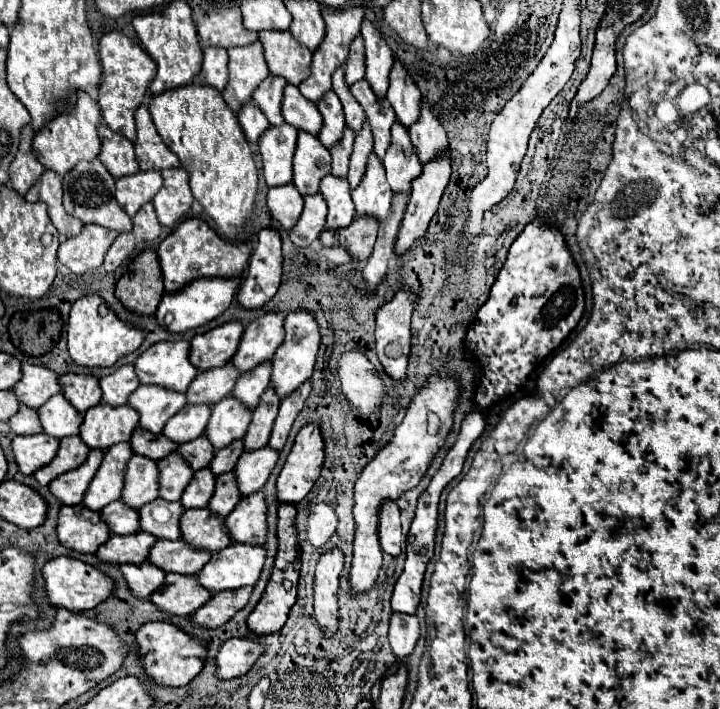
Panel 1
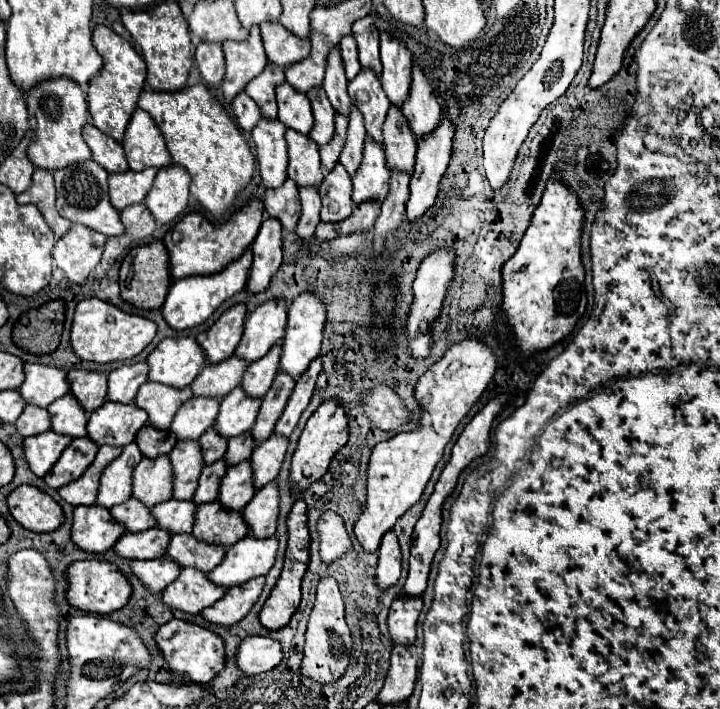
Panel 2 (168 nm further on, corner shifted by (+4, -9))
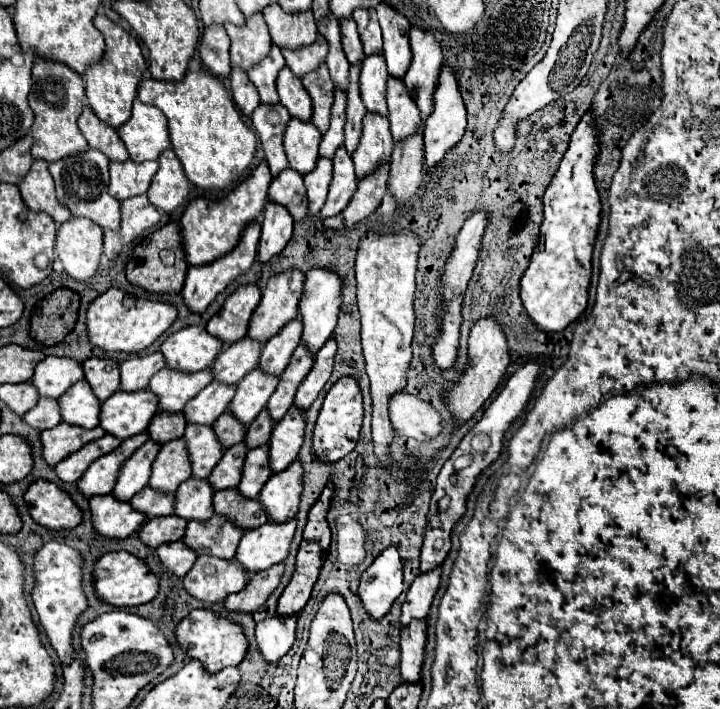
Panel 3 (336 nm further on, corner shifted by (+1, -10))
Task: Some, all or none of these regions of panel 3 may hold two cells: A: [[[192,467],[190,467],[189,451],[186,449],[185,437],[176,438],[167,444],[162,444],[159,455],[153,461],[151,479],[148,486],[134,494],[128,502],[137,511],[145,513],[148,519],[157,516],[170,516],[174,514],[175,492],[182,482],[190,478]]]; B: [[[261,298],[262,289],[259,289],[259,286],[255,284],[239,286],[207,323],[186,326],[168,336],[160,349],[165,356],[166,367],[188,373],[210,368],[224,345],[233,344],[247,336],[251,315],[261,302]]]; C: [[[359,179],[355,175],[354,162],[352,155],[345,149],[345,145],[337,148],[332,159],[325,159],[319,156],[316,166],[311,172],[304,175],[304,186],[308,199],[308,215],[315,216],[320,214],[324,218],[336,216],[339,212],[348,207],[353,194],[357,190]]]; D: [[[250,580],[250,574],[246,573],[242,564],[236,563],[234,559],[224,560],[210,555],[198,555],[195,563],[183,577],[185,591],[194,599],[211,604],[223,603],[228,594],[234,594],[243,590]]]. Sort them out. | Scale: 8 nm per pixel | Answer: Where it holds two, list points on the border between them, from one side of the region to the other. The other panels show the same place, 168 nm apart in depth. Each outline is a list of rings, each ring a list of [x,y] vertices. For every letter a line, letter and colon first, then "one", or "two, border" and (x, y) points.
A: two, border (148, 486), (157, 490), (174, 493)
B: two, border (206, 323), (205, 328), (224, 344)
C: two, border (332, 159), (330, 183), (326, 199), (319, 210), (320, 213)
D: one

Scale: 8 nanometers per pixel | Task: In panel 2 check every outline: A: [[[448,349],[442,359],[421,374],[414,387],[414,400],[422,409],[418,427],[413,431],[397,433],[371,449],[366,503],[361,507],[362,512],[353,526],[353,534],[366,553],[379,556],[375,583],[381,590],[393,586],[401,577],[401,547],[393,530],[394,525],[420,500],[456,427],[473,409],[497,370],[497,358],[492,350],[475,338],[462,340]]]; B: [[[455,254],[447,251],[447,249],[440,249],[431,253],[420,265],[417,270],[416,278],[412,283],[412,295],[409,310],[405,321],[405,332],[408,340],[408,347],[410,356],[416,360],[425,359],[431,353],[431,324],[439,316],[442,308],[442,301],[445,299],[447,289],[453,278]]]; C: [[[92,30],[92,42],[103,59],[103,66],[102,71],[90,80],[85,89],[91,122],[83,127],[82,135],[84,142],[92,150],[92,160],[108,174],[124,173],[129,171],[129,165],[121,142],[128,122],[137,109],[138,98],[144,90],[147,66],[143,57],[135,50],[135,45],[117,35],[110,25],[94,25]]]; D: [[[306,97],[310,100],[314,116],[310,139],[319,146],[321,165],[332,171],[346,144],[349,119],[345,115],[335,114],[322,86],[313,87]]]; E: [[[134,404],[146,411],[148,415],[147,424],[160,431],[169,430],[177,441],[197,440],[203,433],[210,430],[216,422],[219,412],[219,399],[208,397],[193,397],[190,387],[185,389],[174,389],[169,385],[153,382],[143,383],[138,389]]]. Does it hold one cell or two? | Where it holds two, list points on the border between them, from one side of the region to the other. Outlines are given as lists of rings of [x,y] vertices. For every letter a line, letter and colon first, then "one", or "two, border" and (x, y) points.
A: two, border (392, 529), (390, 528), (381, 538), (377, 553)
B: one
C: two, border (90, 122), (105, 132), (120, 142)
D: two, border (335, 114), (333, 135), (327, 143), (319, 147)
E: two, border (192, 395), (175, 413), (169, 424), (169, 429)

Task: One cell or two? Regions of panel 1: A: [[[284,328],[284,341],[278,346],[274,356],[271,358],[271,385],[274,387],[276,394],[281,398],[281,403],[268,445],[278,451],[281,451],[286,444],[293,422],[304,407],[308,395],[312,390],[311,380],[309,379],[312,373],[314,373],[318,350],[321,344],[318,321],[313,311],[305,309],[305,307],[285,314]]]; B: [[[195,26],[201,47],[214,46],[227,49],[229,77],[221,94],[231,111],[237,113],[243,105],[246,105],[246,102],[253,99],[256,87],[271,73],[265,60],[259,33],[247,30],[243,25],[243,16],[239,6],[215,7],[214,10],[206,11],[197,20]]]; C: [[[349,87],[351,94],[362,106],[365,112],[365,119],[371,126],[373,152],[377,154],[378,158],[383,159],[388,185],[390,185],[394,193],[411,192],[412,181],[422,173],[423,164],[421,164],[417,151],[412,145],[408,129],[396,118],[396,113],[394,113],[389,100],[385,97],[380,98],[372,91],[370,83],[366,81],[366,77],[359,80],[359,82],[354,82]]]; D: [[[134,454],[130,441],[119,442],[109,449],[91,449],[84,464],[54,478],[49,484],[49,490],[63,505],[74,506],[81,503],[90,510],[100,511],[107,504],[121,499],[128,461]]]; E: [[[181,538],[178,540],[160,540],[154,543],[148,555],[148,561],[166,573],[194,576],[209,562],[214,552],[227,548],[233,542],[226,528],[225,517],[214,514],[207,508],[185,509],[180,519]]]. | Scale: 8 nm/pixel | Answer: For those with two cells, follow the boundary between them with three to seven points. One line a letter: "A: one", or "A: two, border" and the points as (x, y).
A: two, border (308, 380), (302, 382), (281, 399)
B: two, border (258, 39), (256, 38), (242, 45), (232, 45), (227, 49)
C: two, border (396, 118), (390, 126), (389, 145), (383, 155), (383, 159)
D: two, border (105, 449), (100, 465), (89, 481), (81, 503)
E: two, border (181, 536), (191, 545), (213, 552)

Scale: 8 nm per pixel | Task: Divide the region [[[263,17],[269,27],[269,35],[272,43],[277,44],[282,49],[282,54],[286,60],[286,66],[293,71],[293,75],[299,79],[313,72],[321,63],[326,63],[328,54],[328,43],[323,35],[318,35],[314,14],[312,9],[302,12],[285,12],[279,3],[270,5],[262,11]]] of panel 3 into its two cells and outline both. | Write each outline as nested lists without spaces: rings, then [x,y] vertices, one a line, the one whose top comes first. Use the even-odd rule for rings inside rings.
[[[279,3],[262,11],[269,27],[272,43],[280,49],[294,49],[314,44],[318,35],[312,9],[302,12],[285,12]]]
[[[317,35],[314,44],[301,48],[282,49],[282,54],[286,60],[286,66],[300,79],[320,67],[321,63],[326,63],[328,43],[323,35]]]

